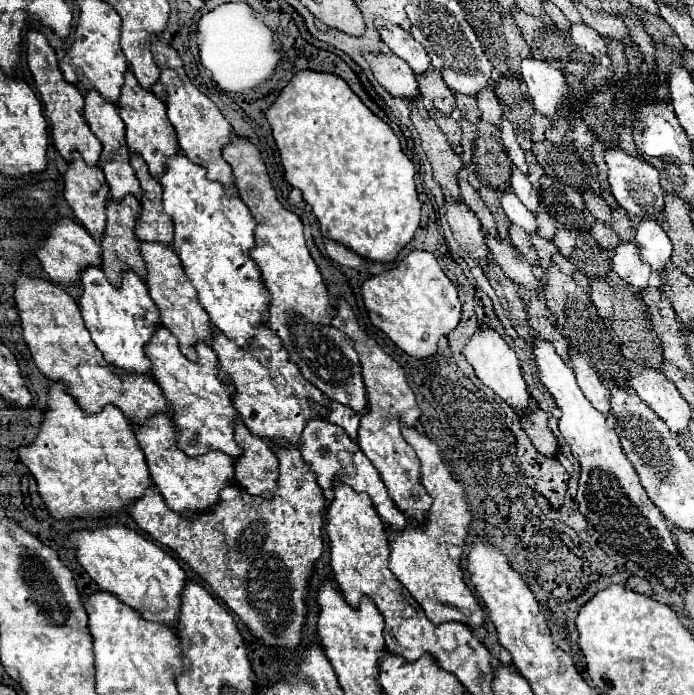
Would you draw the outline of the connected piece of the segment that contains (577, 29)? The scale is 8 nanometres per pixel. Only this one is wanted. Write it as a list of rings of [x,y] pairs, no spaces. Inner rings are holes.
[[[571,23],[571,31],[569,31],[571,39],[577,47],[585,53],[589,53],[591,57],[595,55],[607,55],[607,43],[605,39],[591,27],[587,27],[585,23]]]

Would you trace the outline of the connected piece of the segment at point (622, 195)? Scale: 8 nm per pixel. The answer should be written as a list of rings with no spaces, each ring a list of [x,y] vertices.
[[[605,149],[605,163],[609,169],[609,185],[617,203],[635,217],[653,217],[661,219],[663,211],[663,189],[659,185],[659,171],[649,165],[641,155],[629,155],[623,149]]]

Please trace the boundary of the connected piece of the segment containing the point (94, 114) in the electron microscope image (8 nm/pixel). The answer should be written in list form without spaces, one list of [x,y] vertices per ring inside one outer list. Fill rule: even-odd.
[[[87,93],[85,95],[85,119],[91,127],[91,133],[103,143],[103,153],[101,153],[101,169],[105,173],[105,179],[111,187],[111,197],[115,201],[121,201],[121,197],[125,195],[135,195],[137,199],[141,199],[143,189],[139,187],[139,181],[135,177],[135,171],[129,163],[129,149],[125,143],[125,125],[123,119],[119,117],[119,109],[107,101],[103,101],[103,97],[99,97],[99,93]]]

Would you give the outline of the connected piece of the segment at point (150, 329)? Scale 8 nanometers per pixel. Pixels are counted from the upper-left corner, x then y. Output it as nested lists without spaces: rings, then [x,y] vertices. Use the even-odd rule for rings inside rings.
[[[89,267],[81,273],[81,315],[91,333],[93,343],[103,353],[105,361],[131,375],[149,375],[151,361],[145,353],[145,345],[161,325],[159,309],[153,303],[147,285],[133,273],[123,275],[121,287],[113,287],[99,267]]]

